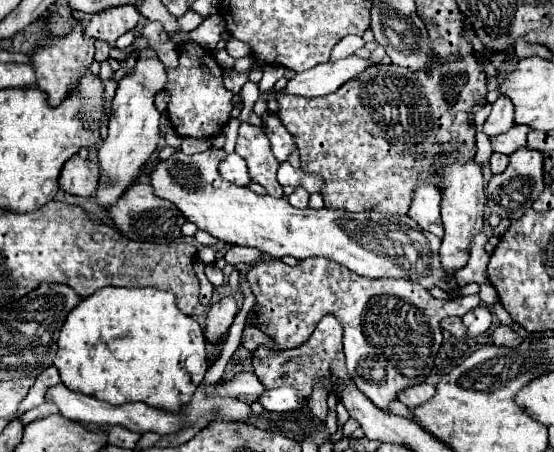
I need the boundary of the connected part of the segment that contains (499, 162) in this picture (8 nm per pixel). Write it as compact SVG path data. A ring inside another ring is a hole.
M493 153L493 155L491 155L491 161L489 161L491 171L493 171L495 175L497 175L497 173L503 173L505 167L507 167L507 163L509 163L509 157L503 155L503 153Z

